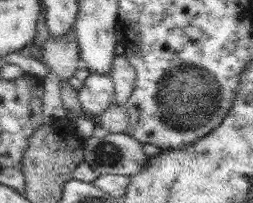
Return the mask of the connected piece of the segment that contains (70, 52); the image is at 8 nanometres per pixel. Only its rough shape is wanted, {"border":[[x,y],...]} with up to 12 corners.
{"border":[[76,29],[52,35],[44,60],[62,82],[85,66]]}

